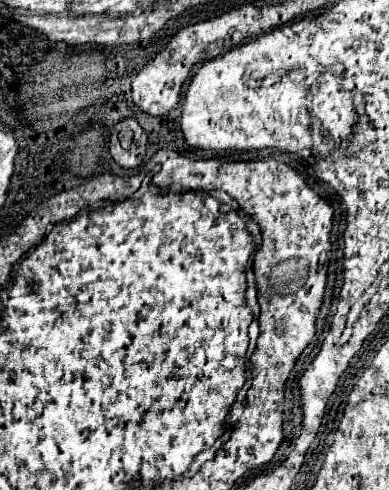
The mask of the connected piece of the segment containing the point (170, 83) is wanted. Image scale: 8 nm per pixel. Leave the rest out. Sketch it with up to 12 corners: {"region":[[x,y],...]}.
{"region":[[190,67],[140,71],[132,99],[148,115],[164,117],[180,103]]}

